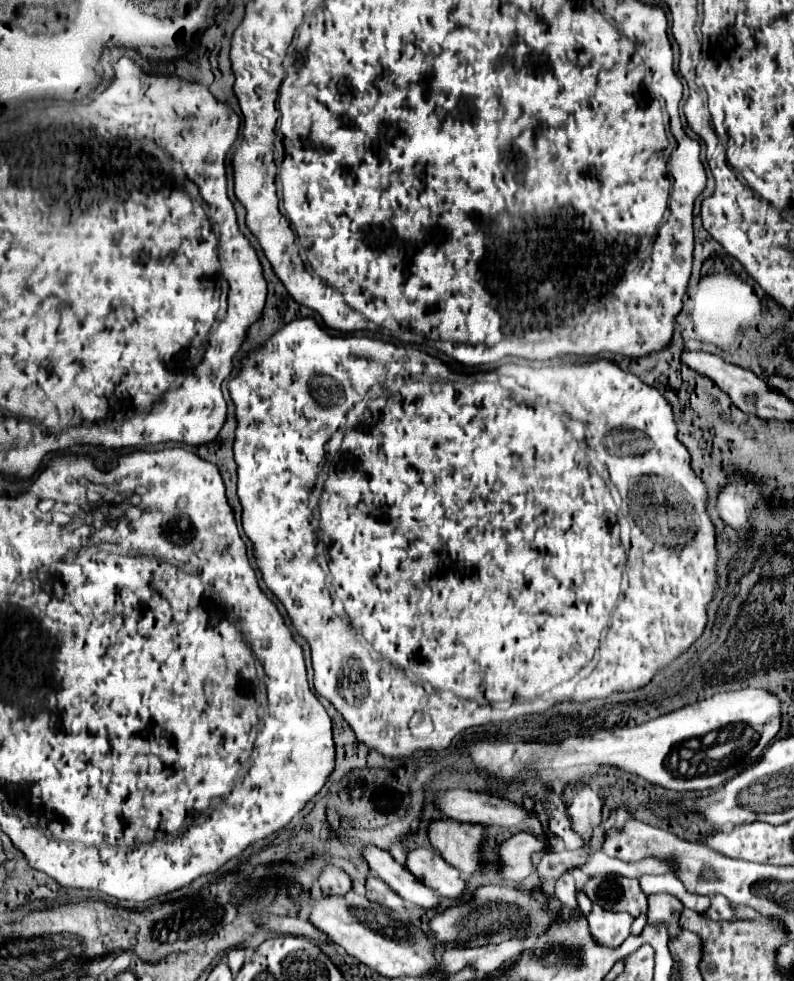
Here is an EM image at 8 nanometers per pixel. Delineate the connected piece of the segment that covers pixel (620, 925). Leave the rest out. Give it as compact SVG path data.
M596 903L592 905L592 911L586 915L586 919L590 923L592 935L598 939L598 943L602 943L606 947L622 945L624 939L628 939L630 927L634 921L634 917L628 913L606 911Z

